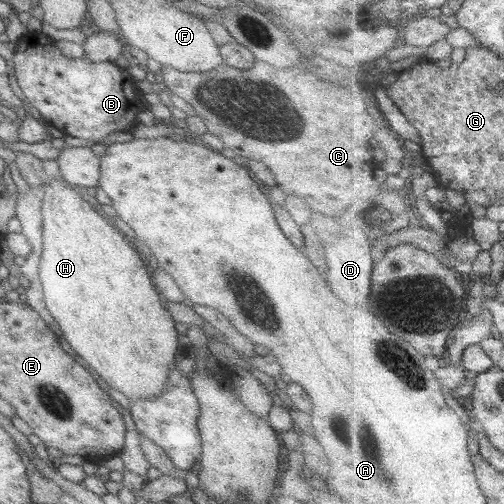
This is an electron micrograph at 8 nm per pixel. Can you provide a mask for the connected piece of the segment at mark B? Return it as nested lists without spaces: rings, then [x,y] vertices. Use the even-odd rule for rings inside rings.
[[[27,31],[15,43],[16,48],[11,62],[19,89],[29,105],[37,109],[41,118],[64,135],[89,140],[93,144],[103,144],[104,138],[115,132],[129,132],[138,122],[137,114],[145,109],[143,102],[139,100],[142,94],[134,86],[131,76],[125,70],[120,70],[112,59],[93,62],[85,57],[75,59],[65,57],[55,46],[53,39],[33,31]]]

